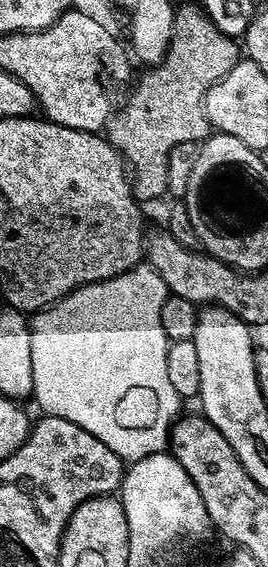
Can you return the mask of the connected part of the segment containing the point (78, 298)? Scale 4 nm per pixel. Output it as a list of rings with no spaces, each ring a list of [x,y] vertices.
[[[138,266],[110,280],[100,280],[76,288],[56,304],[36,313],[31,320],[32,399],[46,416],[67,418],[95,434],[103,446],[111,446],[122,461],[141,460],[166,451],[169,429],[182,415],[183,398],[171,386],[167,375],[167,354],[171,341],[163,334],[159,310],[171,295],[169,287],[154,268]]]

